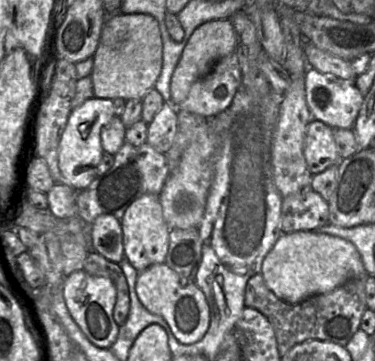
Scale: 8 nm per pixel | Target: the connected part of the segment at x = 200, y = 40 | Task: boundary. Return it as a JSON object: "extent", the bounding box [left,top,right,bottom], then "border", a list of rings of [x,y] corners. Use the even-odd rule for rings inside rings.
{"extent":[170,19,237,107],"border":[[[231,19],[212,20],[198,26],[189,38],[170,83],[171,103],[177,107],[188,96],[192,85],[205,77],[222,58],[236,52],[237,38]]]}

